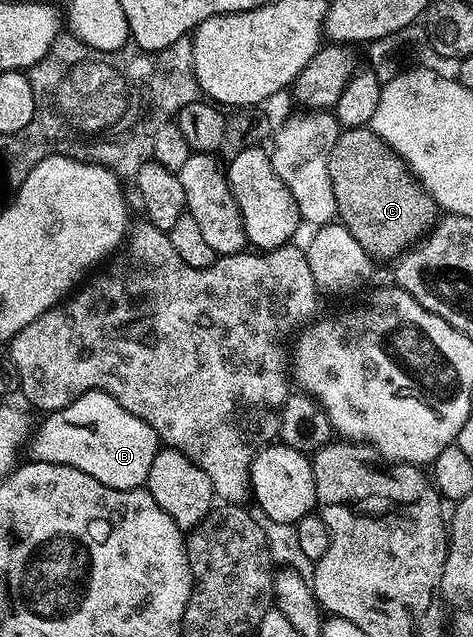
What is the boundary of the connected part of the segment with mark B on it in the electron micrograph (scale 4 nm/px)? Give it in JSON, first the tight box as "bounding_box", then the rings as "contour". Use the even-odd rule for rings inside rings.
{"bounding_box":[28,392,160,490],"contour":[[[85,392],[76,402],[49,413],[43,420],[46,421],[33,429],[28,440],[31,461],[67,464],[116,490],[145,485],[148,470],[152,470],[152,458],[160,450],[160,441],[148,422],[124,410],[116,398],[106,392]]]}

